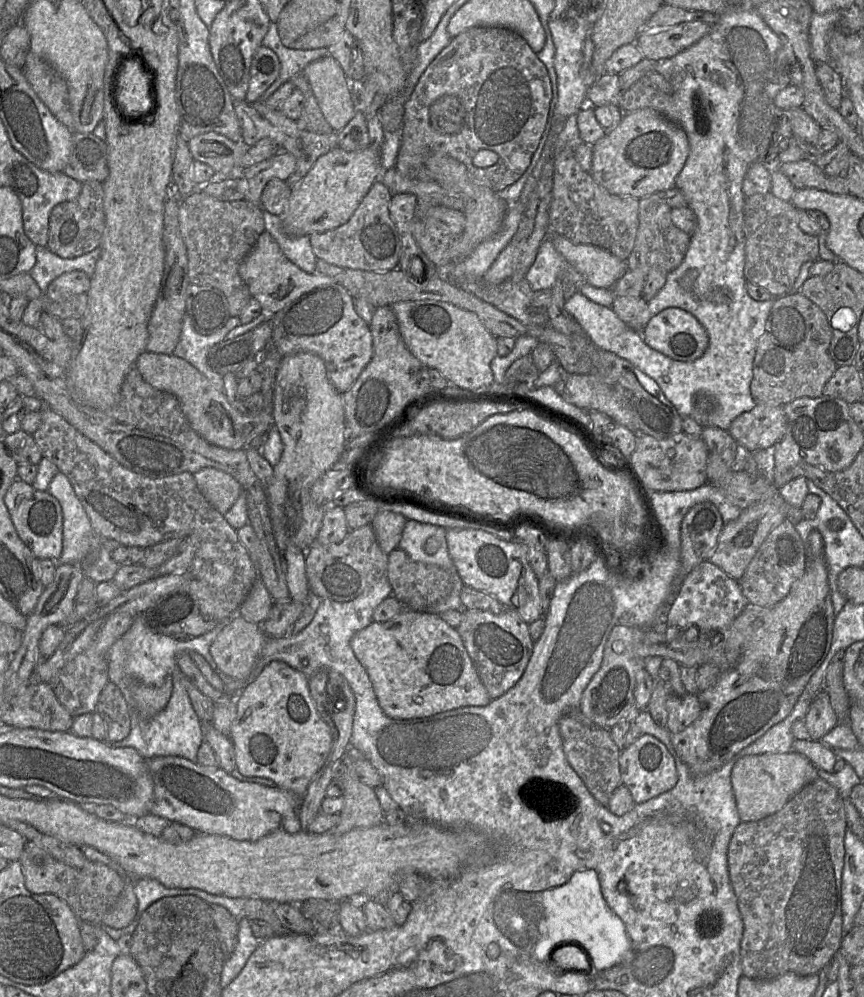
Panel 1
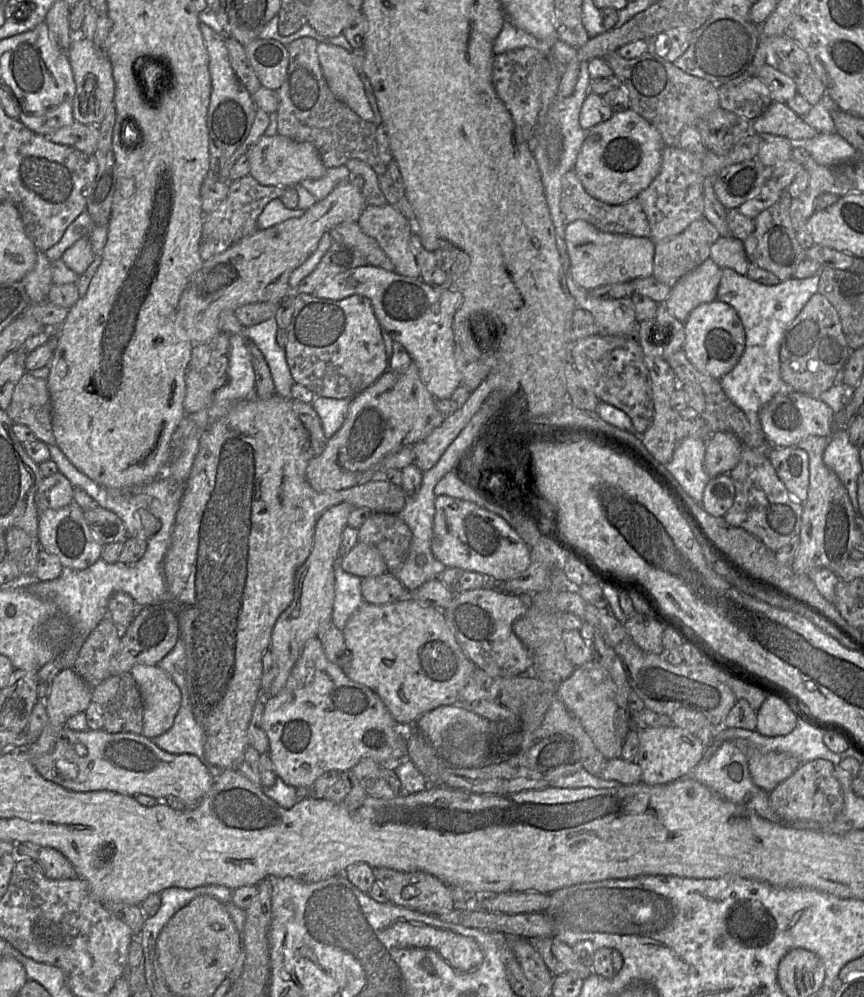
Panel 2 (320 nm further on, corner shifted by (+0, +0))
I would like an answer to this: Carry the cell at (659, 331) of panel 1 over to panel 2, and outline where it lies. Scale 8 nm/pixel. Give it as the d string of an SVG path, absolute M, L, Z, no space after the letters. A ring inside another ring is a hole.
M714 300L693 309L684 322L683 351L687 359L702 373L715 379L731 371L745 349L746 335L736 310L729 304Z

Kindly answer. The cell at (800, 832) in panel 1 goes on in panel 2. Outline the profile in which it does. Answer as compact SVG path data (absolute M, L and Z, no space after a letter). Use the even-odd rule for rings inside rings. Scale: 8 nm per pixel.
M816 759L801 766L769 793L769 804L774 812L788 821L812 821L827 824L842 811L843 793L834 776L835 766L828 760Z

